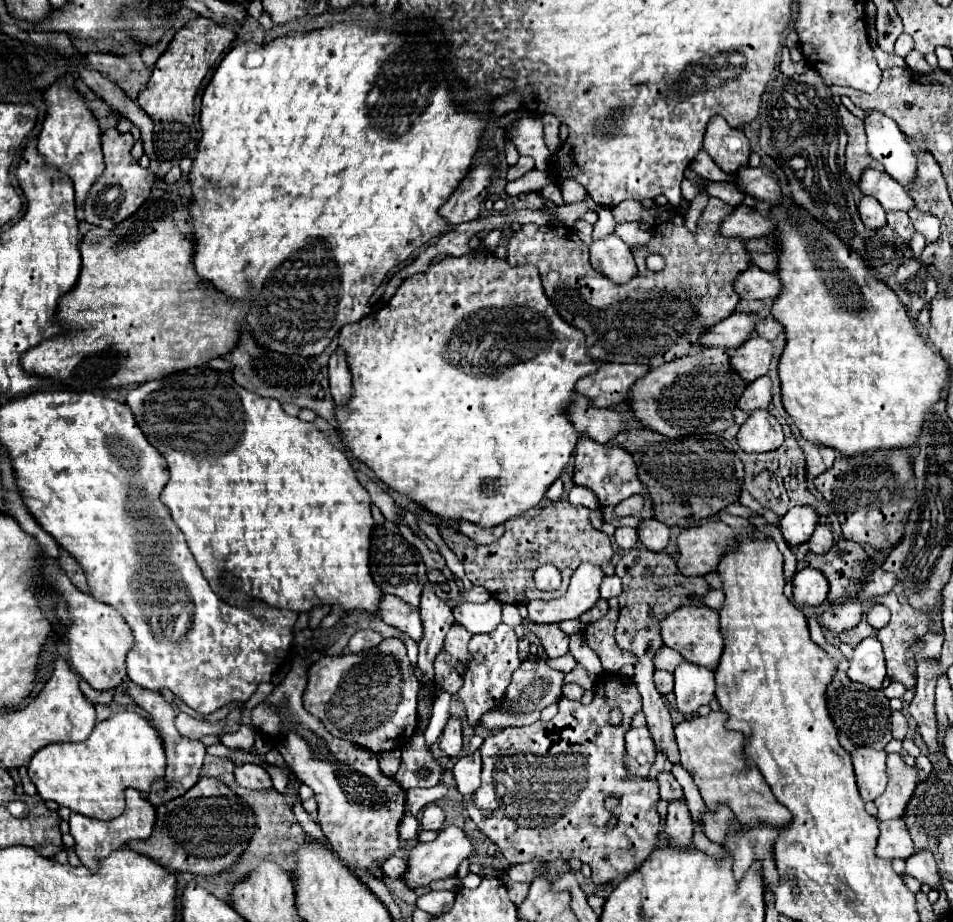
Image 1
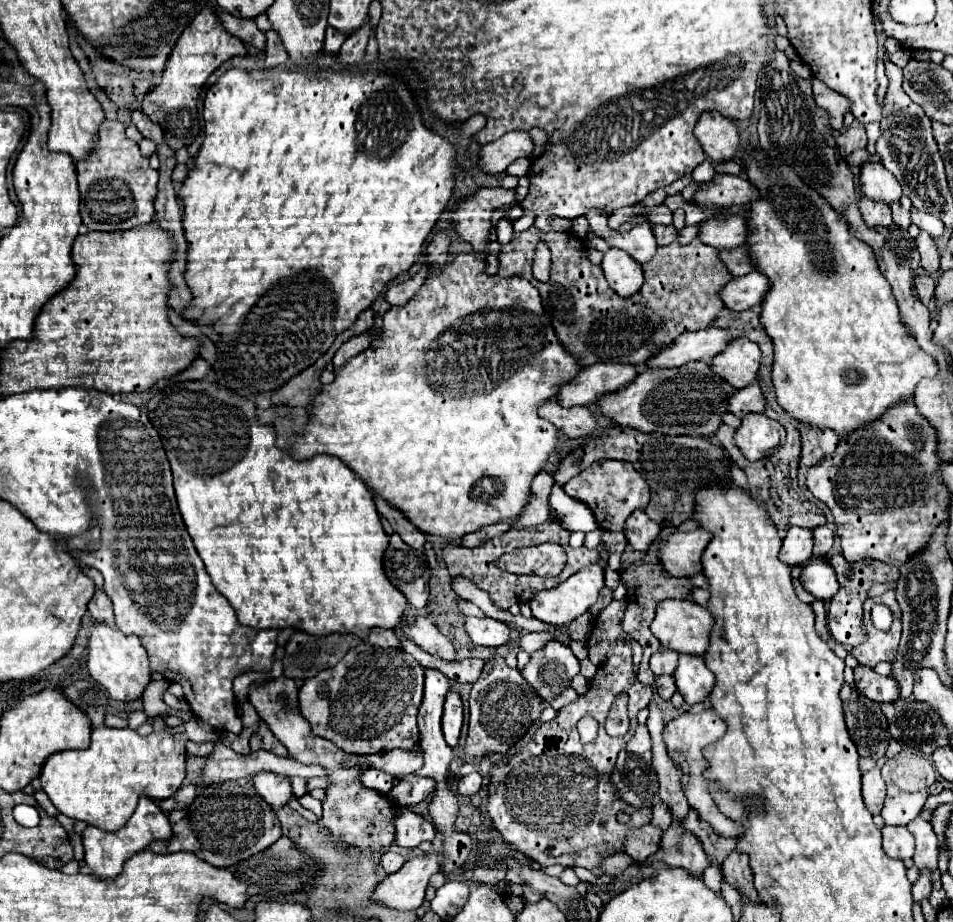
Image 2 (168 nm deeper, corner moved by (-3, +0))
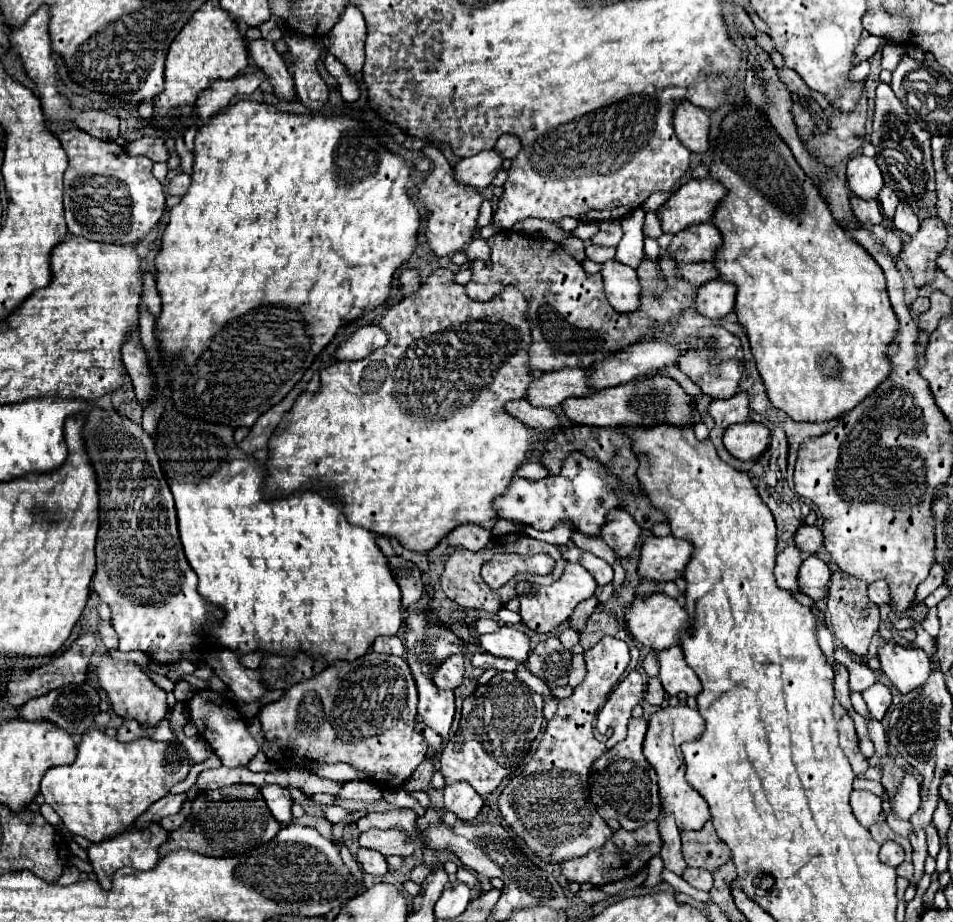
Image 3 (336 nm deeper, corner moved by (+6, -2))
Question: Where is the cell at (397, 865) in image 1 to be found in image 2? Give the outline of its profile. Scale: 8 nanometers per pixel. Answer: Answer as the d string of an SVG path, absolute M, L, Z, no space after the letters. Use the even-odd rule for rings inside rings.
M385 852L383 856L381 856L381 862L379 862L381 866L383 866L383 870L387 872L387 874L393 874L393 872L397 872L403 864L405 864L405 858L401 856L401 854L397 854L397 852Z

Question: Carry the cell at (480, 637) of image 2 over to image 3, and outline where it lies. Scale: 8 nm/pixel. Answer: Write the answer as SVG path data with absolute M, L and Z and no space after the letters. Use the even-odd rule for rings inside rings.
M498 626L492 634L480 634L478 644L484 652L524 662L530 654L530 638L514 626Z

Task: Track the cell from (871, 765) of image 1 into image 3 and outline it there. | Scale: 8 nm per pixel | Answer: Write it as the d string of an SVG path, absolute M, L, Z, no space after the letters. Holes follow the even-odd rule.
M852 790L850 794L850 806L854 810L854 816L860 820L862 826L870 828L874 822L880 820L882 812L882 800L880 796L866 792L866 790Z

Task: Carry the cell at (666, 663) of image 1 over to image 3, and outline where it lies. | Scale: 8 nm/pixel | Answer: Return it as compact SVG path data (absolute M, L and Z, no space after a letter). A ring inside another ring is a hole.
M650 650L644 660L642 660L642 666L644 666L644 672L648 676L658 676L658 670L660 670L660 664L658 664L658 654L654 650Z

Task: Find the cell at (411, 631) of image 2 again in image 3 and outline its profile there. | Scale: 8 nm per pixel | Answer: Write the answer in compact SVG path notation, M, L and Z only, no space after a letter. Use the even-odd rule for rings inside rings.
M452 654L448 656L434 672L432 672L432 680L438 688L458 688L462 684L462 676L464 676L464 656L462 654Z

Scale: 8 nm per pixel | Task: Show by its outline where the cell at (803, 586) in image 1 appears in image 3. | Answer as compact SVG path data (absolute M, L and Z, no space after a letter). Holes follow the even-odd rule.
M806 556L798 572L798 588L814 602L824 600L830 588L830 570L818 556Z

